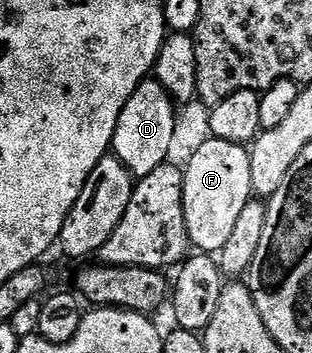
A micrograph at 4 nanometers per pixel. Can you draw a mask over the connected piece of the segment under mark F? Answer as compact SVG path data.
M210 139L199 147L188 163L182 178L184 219L188 227L190 244L203 254L214 255L222 250L232 236L232 227L240 211L251 201L252 167L247 146Z

